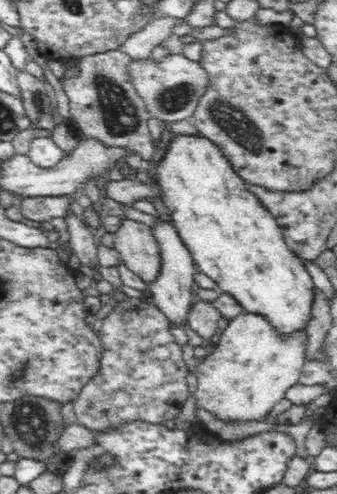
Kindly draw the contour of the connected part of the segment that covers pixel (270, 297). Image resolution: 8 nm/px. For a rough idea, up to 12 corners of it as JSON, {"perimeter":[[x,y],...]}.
{"perimeter":[[210,139],[156,179],[198,269],[282,337],[314,280]]}

